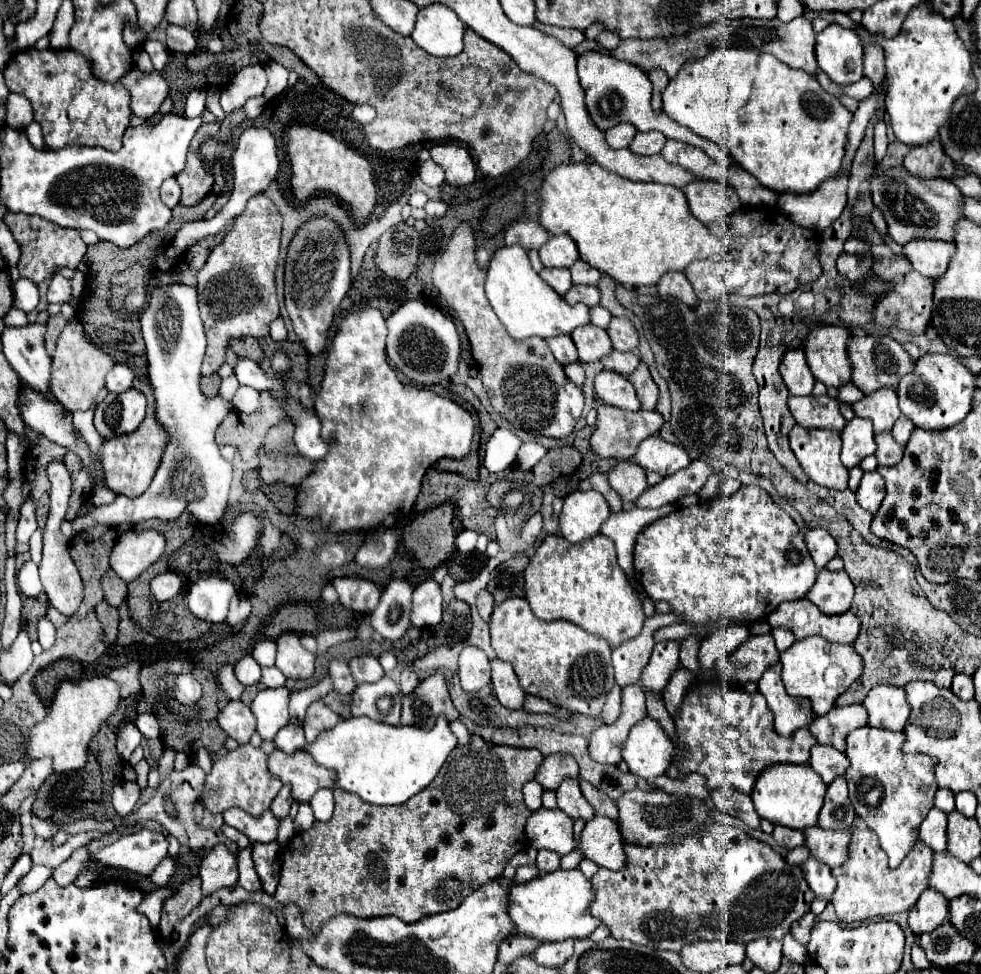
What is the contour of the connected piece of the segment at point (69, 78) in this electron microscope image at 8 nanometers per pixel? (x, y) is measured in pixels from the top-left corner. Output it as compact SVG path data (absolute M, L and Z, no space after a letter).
M36 50L18 52L12 56L4 70L4 80L10 92L18 92L32 102L34 120L42 126L44 142L48 148L64 148L68 144L78 146L104 146L106 150L120 148L120 140L124 130L128 128L132 110L128 108L128 90L122 84L96 84L88 70L82 68L84 60L76 56L76 52L68 50Z

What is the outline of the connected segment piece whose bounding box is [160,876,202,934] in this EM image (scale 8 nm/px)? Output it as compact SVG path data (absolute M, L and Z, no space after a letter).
M194 876L192 880L184 882L170 900L166 900L164 914L160 920L160 932L170 934L174 930L174 926L200 904L200 900L202 900L200 878Z

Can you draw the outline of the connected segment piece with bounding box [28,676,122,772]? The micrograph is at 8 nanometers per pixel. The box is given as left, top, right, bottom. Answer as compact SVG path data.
M94 676L84 680L66 680L56 690L48 716L32 730L28 752L32 758L50 756L54 760L54 772L80 770L86 764L86 746L92 736L120 706L120 686L108 676Z

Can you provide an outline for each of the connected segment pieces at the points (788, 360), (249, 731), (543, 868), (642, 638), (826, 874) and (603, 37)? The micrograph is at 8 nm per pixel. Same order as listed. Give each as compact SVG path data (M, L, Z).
M802 348L786 350L780 362L780 374L792 396L810 396L814 388L814 376L806 364L806 354Z
M240 700L228 702L226 708L220 710L218 724L220 724L220 728L228 736L236 738L240 744L246 744L250 740L250 736L254 734L254 730L256 730L256 718L254 718L254 714Z
M538 852L538 862L536 862L540 874L548 874L548 872L556 872L560 866L560 856L556 856L556 852Z
M668 614L650 616L646 620L640 636L628 640L628 644L622 644L620 648L616 648L612 652L612 666L614 666L614 674L616 674L616 684L628 686L628 684L638 682L638 676L640 676L644 664L648 664L650 654L654 650L652 632L660 626L666 626L666 624L672 624L672 616L668 616Z
M810 856L810 858L804 862L802 870L804 870L804 878L806 878L810 890L812 890L818 898L830 900L832 894L836 892L836 880L834 880L834 876L830 874L830 868L824 866L824 862L820 862L820 860L812 860L812 856Z
M606 30L606 32L602 32L598 38L596 38L596 42L600 44L600 48L602 50L612 50L612 48L616 48L616 44L620 44L620 36L618 36L618 32L610 32L610 30Z

